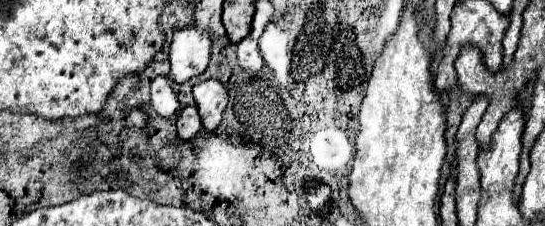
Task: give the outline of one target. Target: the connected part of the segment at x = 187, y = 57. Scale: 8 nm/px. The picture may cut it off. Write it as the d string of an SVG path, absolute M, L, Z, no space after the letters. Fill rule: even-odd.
M192 26L176 30L170 46L170 78L184 84L202 74L210 60L210 38Z

